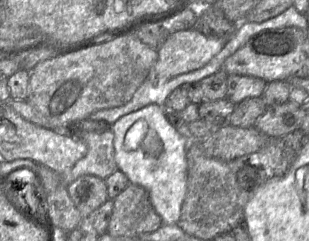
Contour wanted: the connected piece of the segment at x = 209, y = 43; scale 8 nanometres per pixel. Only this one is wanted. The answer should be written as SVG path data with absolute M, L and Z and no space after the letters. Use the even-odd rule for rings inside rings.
M196 28L174 32L157 50L158 58L147 79L162 85L177 75L199 69L221 51L227 40L207 37Z

